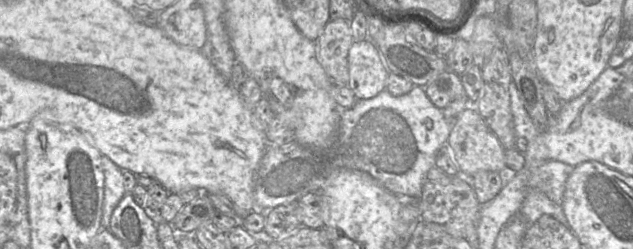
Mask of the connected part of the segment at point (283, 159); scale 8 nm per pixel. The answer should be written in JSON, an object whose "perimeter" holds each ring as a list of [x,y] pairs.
{"perimeter":[[[414,86],[409,93],[401,96],[393,96],[388,92],[388,90],[384,89],[377,96],[371,99],[357,100],[357,102],[352,108],[345,109],[342,111],[339,130],[334,138],[332,146],[326,150],[311,149],[309,147],[299,144],[297,141],[284,145],[267,143],[265,150],[258,162],[257,169],[255,171],[253,212],[264,213],[266,211],[274,209],[277,206],[281,206],[292,202],[297,202],[302,196],[306,195],[307,193],[320,192],[325,181],[328,179],[331,173],[335,169],[340,169],[340,168],[365,171],[369,173],[382,187],[384,187],[386,190],[390,191],[391,193],[397,195],[399,198],[419,200],[422,193],[423,185],[427,181],[427,173],[436,164],[436,154],[438,150],[443,145],[447,144],[454,122],[455,119],[445,118],[442,109],[439,109],[433,105],[433,103],[426,95],[424,87],[421,86]]]}

